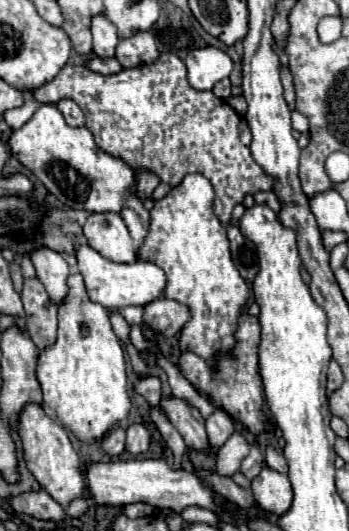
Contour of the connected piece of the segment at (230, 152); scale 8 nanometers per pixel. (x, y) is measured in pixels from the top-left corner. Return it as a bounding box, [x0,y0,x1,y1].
[35,53,275,225]

